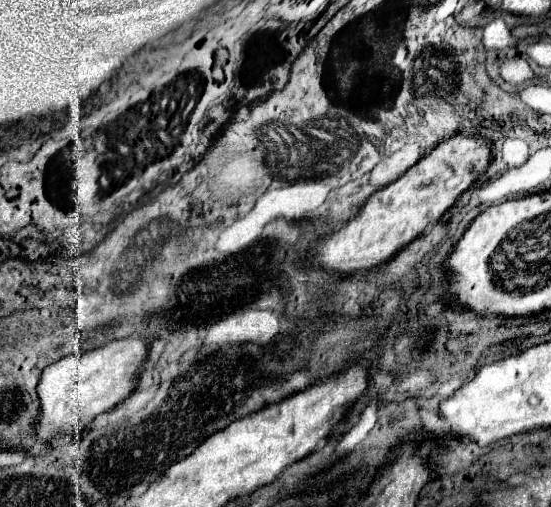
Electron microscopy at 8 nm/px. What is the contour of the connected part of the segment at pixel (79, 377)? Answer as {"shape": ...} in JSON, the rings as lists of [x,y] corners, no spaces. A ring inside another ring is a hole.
{"shape":[[[129,337],[123,341],[113,341],[95,351],[65,357],[47,367],[37,387],[37,393],[41,397],[37,439],[47,445],[57,433],[63,433],[67,429],[81,433],[99,413],[105,413],[121,403],[133,391],[133,381],[139,377],[147,353],[149,349],[145,341]]]}

